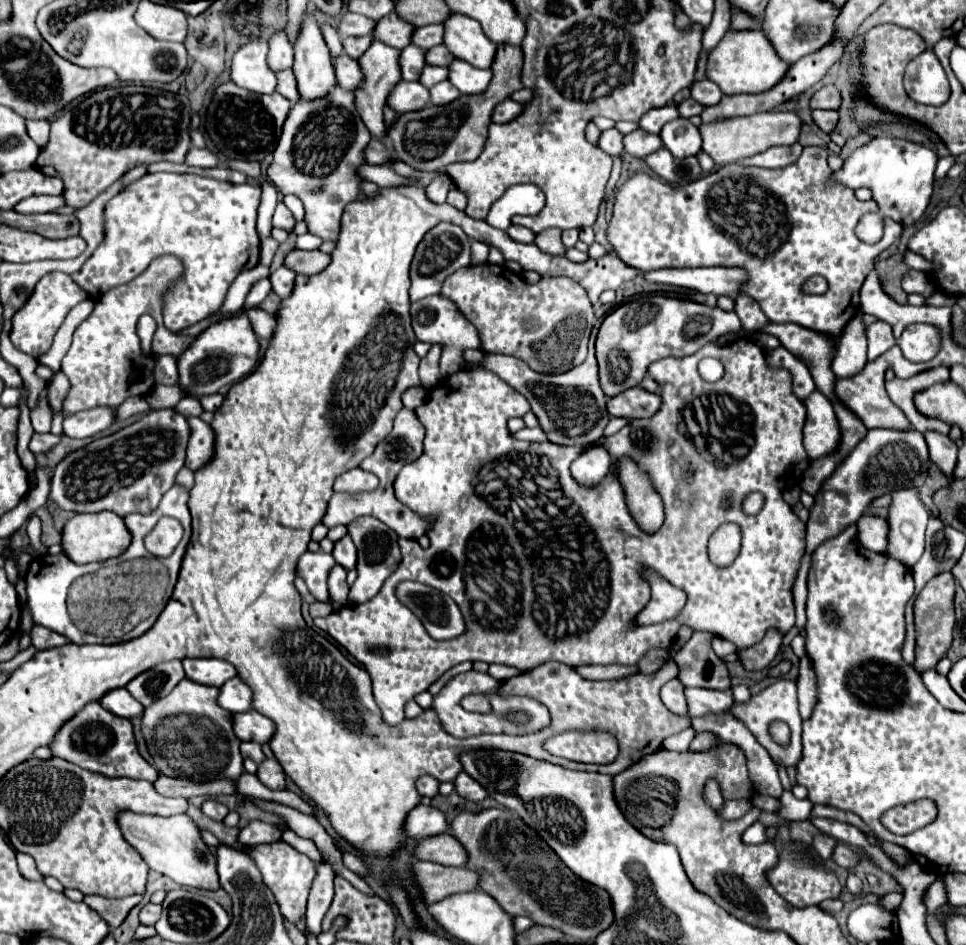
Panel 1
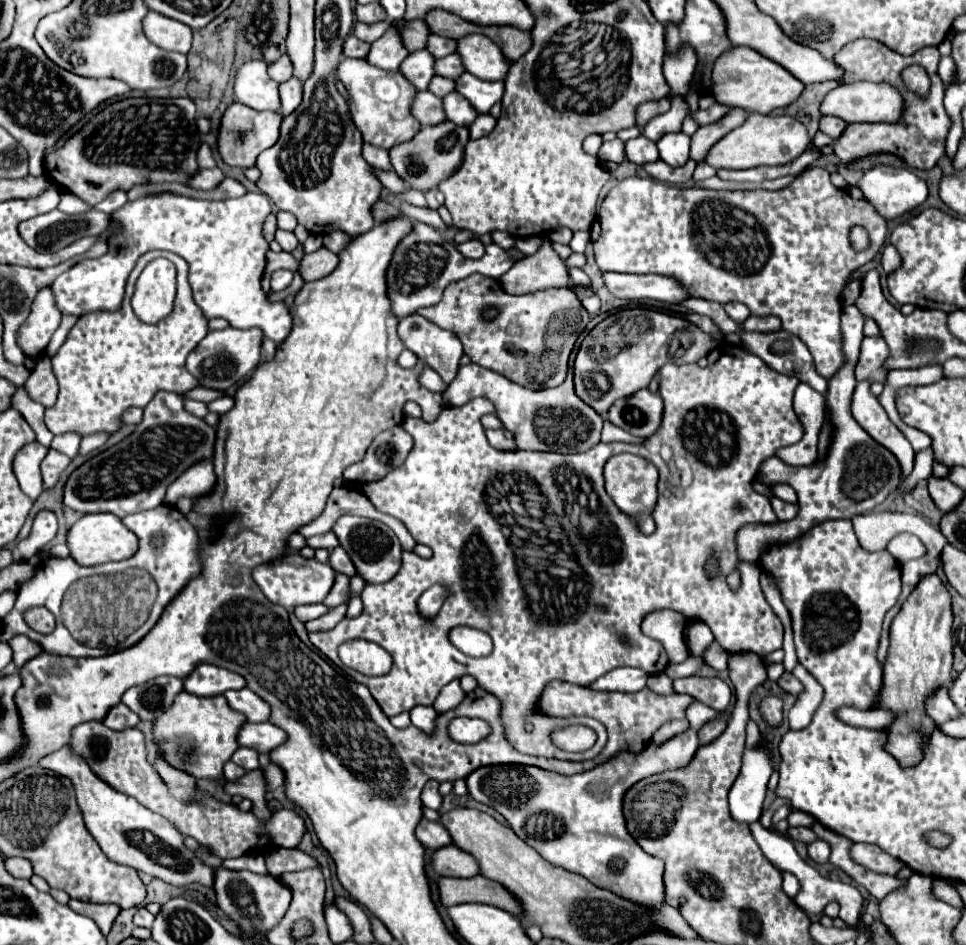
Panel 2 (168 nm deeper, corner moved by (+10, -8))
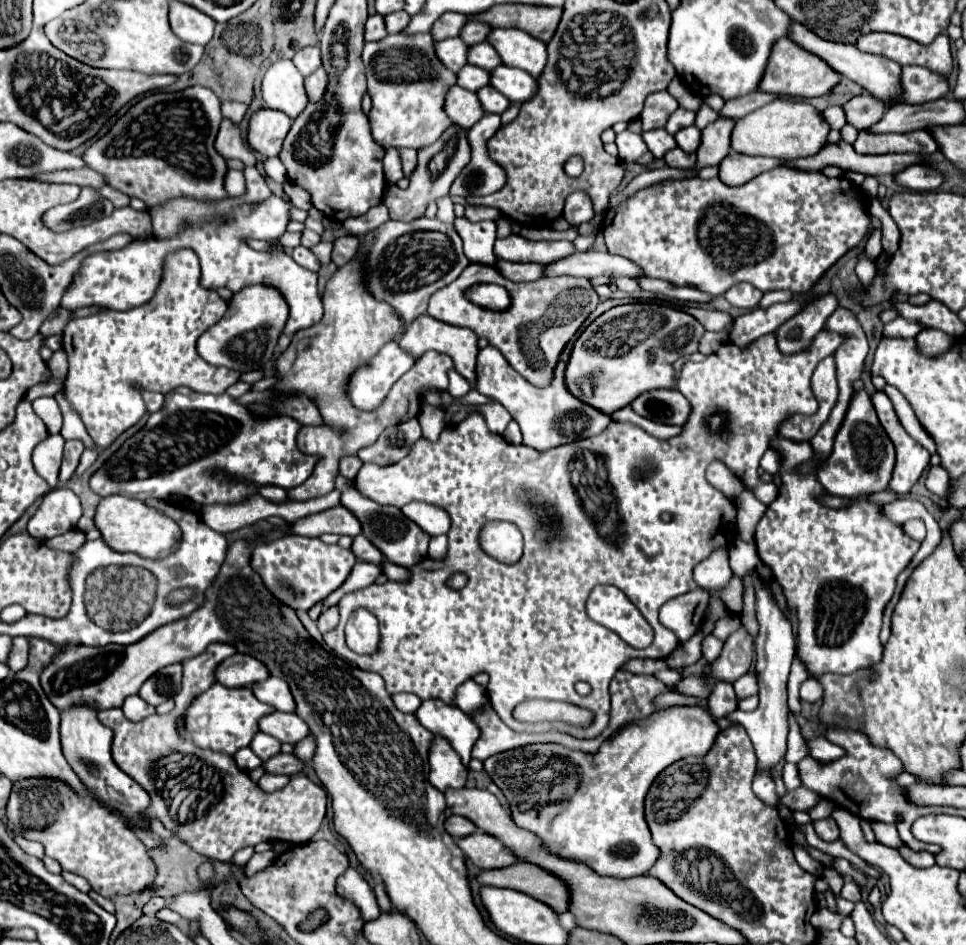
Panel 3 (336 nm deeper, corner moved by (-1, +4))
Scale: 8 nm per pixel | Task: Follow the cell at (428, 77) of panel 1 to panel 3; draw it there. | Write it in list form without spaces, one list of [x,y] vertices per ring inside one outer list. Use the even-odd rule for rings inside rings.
[[[465,64],[459,72],[457,72],[457,84],[461,88],[467,88],[467,90],[477,90],[477,88],[483,88],[489,84],[489,72],[477,68],[477,66],[471,66],[471,64]]]

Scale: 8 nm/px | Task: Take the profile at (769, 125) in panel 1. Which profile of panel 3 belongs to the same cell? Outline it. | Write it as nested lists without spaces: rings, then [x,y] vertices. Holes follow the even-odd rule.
[[[777,98],[757,108],[757,112],[751,112],[737,120],[737,126],[731,134],[731,148],[747,156],[773,156],[781,160],[797,160],[817,154],[821,150],[821,144],[825,144],[827,132],[827,122],[823,120],[821,112],[817,112],[811,104]]]

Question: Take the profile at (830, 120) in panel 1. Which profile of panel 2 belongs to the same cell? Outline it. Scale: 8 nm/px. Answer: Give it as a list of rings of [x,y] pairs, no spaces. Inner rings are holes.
[[[822,116],[822,120],[820,120],[820,130],[822,130],[824,134],[832,136],[834,140],[836,140],[846,128],[848,128],[848,122],[842,120],[842,118],[838,118],[838,116]]]

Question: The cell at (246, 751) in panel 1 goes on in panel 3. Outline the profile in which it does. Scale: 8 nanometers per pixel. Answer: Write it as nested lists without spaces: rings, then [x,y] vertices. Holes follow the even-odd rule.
[[[257,732],[255,738],[251,740],[249,748],[265,762],[265,760],[269,760],[269,756],[273,756],[273,754],[279,752],[281,742],[275,740],[275,738],[271,738],[271,736],[267,736],[267,734],[263,734],[263,732]]]

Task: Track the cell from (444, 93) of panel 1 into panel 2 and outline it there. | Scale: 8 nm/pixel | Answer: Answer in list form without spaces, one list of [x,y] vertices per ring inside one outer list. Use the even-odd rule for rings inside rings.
[[[452,92],[452,94],[444,96],[444,110],[446,110],[450,122],[454,122],[454,124],[458,124],[458,126],[466,126],[466,128],[468,128],[468,126],[476,120],[476,116],[478,116],[476,108],[470,106],[470,102],[468,102],[464,96],[460,96],[458,92]]]

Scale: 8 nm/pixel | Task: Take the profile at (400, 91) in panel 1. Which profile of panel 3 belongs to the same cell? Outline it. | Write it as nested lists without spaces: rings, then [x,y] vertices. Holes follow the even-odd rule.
[[[457,84],[451,86],[449,92],[445,94],[443,110],[455,124],[461,124],[461,128],[467,128],[467,130],[485,114],[477,100],[477,94]]]

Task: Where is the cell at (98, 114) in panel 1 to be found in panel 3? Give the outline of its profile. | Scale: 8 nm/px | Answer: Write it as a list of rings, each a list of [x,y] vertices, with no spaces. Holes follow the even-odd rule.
[[[191,86],[179,92],[153,92],[133,104],[103,138],[91,142],[83,152],[83,160],[91,170],[99,172],[109,186],[127,196],[141,198],[149,206],[161,204],[175,196],[221,200],[227,196],[223,190],[223,176],[227,166],[215,150],[215,138],[221,120],[221,102],[205,86]]]

